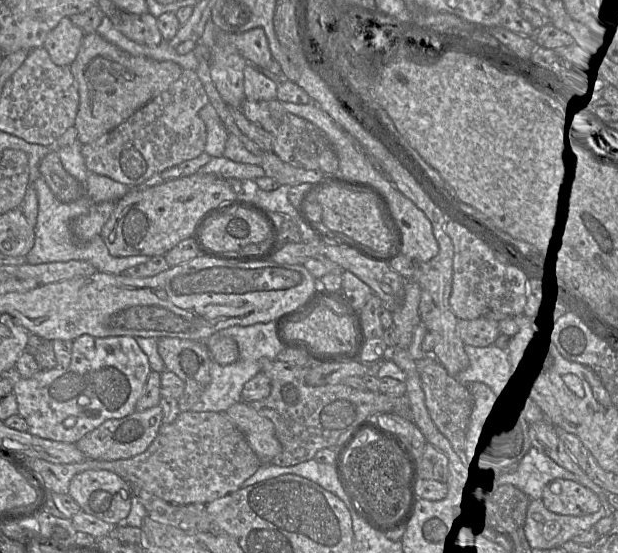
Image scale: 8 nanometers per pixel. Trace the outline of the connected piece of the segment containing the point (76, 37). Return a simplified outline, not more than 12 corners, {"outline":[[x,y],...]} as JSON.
{"outline":[[64,17],[43,47],[57,66],[70,66],[85,33]]}

